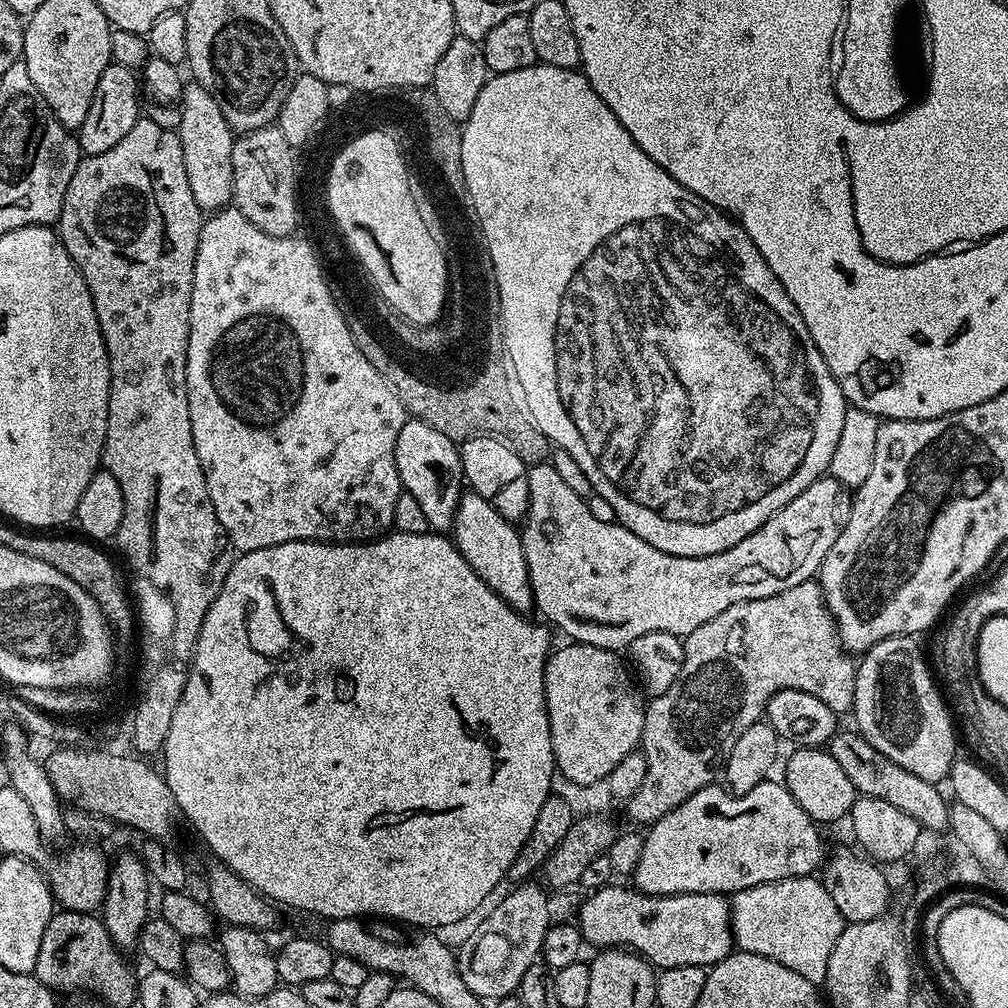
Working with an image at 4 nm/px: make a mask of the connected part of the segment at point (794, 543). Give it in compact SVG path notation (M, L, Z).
M551 462L531 465L528 470L528 485L530 486L530 502L519 533L526 554L526 566L530 574L535 611L537 613L540 611L545 616L545 618L543 617L545 621L553 620L569 636L567 637L569 641L613 650L627 649L634 642L634 638L642 638L642 634L650 634L651 632L665 632L683 638L694 630L698 630L698 626L702 626L702 622L710 622L710 618L718 618L718 614L722 614L722 610L726 610L738 602L782 594L782 590L790 590L790 586L798 586L802 582L813 579L819 573L826 554L830 554L830 546L834 546L834 542L838 542L838 534L842 534L846 522L850 522L854 495L853 489L846 487L842 482L838 482L833 476L825 474L810 486L806 486L806 490L802 490L802 494L798 494L798 498L786 502L786 506L782 506L782 510L775 512L763 526L754 530L754 534L742 538L742 542L738 542L738 546L730 546L730 550L722 550L718 554L710 554L702 558L686 558L685 556L666 554L662 550L650 546L650 542L642 542L642 538L638 538L638 534L634 534L623 524L595 516L588 509L589 501L585 497L574 494L574 490L570 490L570 486L566 486L566 481L558 475L558 470L554 470Z

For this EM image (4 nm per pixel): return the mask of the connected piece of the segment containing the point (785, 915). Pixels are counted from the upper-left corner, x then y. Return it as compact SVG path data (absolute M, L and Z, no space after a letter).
M792 876L789 880L759 884L735 893L730 903L732 938L739 951L782 962L794 974L802 974L806 982L823 985L830 950L834 950L846 922L819 879Z

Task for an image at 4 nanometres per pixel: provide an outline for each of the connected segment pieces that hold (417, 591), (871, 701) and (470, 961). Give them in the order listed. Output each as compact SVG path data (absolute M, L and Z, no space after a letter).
M392 530L392 531L389 531L389 532L388 532L388 533L387 533L387 534L385 534L385 535L383 535L383 536L381 536L381 537L380 537L380 539L379 539L379 540L369 540L369 541L367 541L367 542L321 542L321 541L318 541L318 540L295 540L295 541L294 541L294 542L286 542L286 543L285 543L285 544L279 544L279 545L278 545L278 546L266 546L266 547L265 547L265 548L263 548L263 549L262 549L262 550L254 550L254 551L253 551L253 552L246 552L246 553L243 553L243 554L240 554L240 555L237 555L237 556L236 556L236 557L235 557L235 559L233 559L233 561L232 561L232 569L230 569L230 571L229 571L229 572L228 572L228 573L227 573L227 574L226 574L226 578L225 578L225 579L224 579L224 581L223 581L223 582L222 582L222 590L218 590L218 594L217 594L217 595L216 595L216 597L215 597L215 598L214 598L214 602L213 602L213 603L212 603L212 605L211 605L211 606L210 606L210 610L206 610L206 618L205 618L205 619L204 619L204 621L203 621L203 622L202 622L202 626L201 626L201 627L200 627L200 633L199 633L199 634L198 634L198 642L197 642L197 643L196 643L196 649L195 649L195 650L194 650L194 654L193 654L193 655L192 655L192 665L191 665L191 666L190 666L190 670L189 670L189 671L188 671L188 677L187 677L187 678L186 678L186 686L185 686L185 687L184 687L184 693L183 693L183 694L182 694L182 698L181 698L181 699L180 699L180 701L179 701L179 702L178 702L178 710L174 710L174 718L173 718L173 719L172 719L172 721L171 721L171 722L170 722L170 734L166 734L166 742L165 742L165 743L164 743L164 747L163 747L163 749L162 749L162 757L163 757L163 756L164 756L164 768L163 768L163 767L162 767L162 775L163 775L163 778L164 778L164 780L165 780L165 781L166 781L166 782L167 782L167 783L168 783L168 789L169 789L169 790L170 790L170 794L171 794L171 795L172 795L172 799L173 799L173 800L175 800L175 801L176 801L176 806L177 806L177 809L179 809L179 811L180 811L180 812L181 812L181 813L182 813L182 816L183 816L183 819L184 819L184 816L185 816L185 818L186 818L186 819L188 819L188 820L189 820L189 822L190 822L190 823L192 823L192 824L193 824L193 826L194 826L194 827L196 827L196 832L197 832L197 834L198 834L198 835L200 835L200 836L201 836L201 838L202 838L202 839L204 839L204 840L205 840L205 842L206 842L206 843L208 843L208 848L209 848L209 850L210 850L210 851L212 851L212 853L211 853L211 855L212 855L212 856L213 856L213 857L215 857L215 859L217 859L217 860L221 860L221 861L222 861L222 862L223 862L223 864L224 864L224 865L226 865L226 867L228 867L228 868L229 868L229 869L230 869L230 870L234 870L234 871L235 871L235 872L237 872L237 873L238 873L238 874L239 874L239 876L240 876L240 877L242 877L242 879L244 879L244 881L246 881L246 882L247 882L247 884L249 884L249 886L251 886L251 887L252 887L252 888L255 888L255 889L256 889L256 891L257 891L257 892L259 892L259 893L260 893L260 895L261 895L261 896L266 896L266 897L268 897L268 899L269 899L269 900L271 900L271 901L273 901L273 902L275 902L275 903L276 903L276 904L277 904L277 905L280 905L280 906L283 906L283 904L285 904L285 906L286 906L286 907L288 907L288 908L297 908L297 910L298 910L298 911L300 911L300 912L313 912L313 914L314 914L314 915L316 915L316 916L325 916L325 918L326 918L326 919L325 919L325 921L328 921L328 922L331 922L331 921L334 921L334 920L347 920L347 919L349 919L349 918L369 918L369 917L368 917L368 916L385 916L385 918L386 918L386 919L388 919L388 920L401 920L401 922L402 922L402 923L404 923L404 924L417 924L417 926L418 926L418 927L420 927L420 928L417 928L417 929L420 929L420 930L440 930L440 929L436 929L436 928L448 928L448 927L450 927L450 926L451 926L451 924L456 924L456 923L458 923L458 922L459 922L459 920L464 920L464 919L466 919L466 918L467 918L467 916L468 916L468 915L470 915L470 914L471 914L471 912L472 912L472 911L474 911L474 910L475 910L475 908L476 908L476 907L478 907L478 906L479 906L479 904L480 904L480 903L482 903L482 902L483 902L483 900L484 900L484 899L486 899L486 898L487 898L487 896L488 896L488 895L490 895L490 894L491 894L491 892L492 892L492 891L494 891L494 890L495 890L495 888L496 888L496 887L498 887L498 886L499 886L499 884L500 884L500 880L501 880L501 884L502 884L502 881L503 881L503 880L504 880L504 879L505 879L505 877L507 877L507 874L508 874L508 871L509 871L509 870L510 870L510 866L511 866L511 865L512 865L512 863L513 863L513 862L514 862L514 858L518 858L518 854L519 854L519 853L520 853L520 851L521 851L521 850L522 850L522 846L523 846L523 845L524 845L524 844L527 844L527 842L528 842L528 839L529 839L529 838L530 838L530 834L531 834L531 833L532 833L532 831L533 831L533 830L534 830L534 822L538 822L538 810L542 810L542 802L546 802L546 798L547 798L547 797L548 797L548 796L551 796L551 795L553 795L553 792L554 792L554 788L552 788L552 775L553 775L553 776L554 776L554 777L555 777L555 776L556 776L556 775L557 775L557 772L558 772L558 771L557 771L557 766L556 766L556 762L555 762L555 756L554 756L554 750L552 750L552 749L551 749L551 738L550 738L550 719L548 719L548 718L547 718L547 702L546 702L546 690L545 690L545 689L544 689L544 667L545 667L545 666L546 666L546 664L547 664L547 660L548 660L548 657L549 657L549 653L550 653L550 646L548 646L548 632L547 632L547 630L546 630L546 629L544 629L544 628L543 628L543 626L544 626L544 627L545 627L545 625L544 625L544 624L543 624L543 623L540 623L540 624L541 624L541 625L540 625L540 624L531 624L531 622L530 622L530 621L528 621L528 619L529 619L529 617L528 617L528 616L527 616L527 615L525 615L525 613L522 613L522 612L518 612L518 611L516 611L516 609L515 609L515 608L512 608L512 607L511 607L511 606L509 606L509 604L507 604L507 602L506 602L506 601L504 601L504 600L503 600L503 599L502 599L502 597L501 597L501 596L499 596L499 595L498 595L498 594L494 594L494 590L490 590L490 586L486 586L486 582L482 582L482 578L478 578L478 574L474 574L474 570L473 570L473 569L472 569L472 567L471 567L471 566L470 566L470 562L466 562L466 558L462 558L462 554L461 554L461 553L460 553L460 551L459 551L459 550L457 550L457 549L456 549L456 545L455 545L455 543L453 543L453 541L452 541L452 540L451 540L451 539L449 539L449 537L448 537L448 536L447 536L447 535L444 535L444 534L437 534L437 533L435 533L435 532L433 532L433 531L431 531L431 530L430 530L430 531L429 531L429 532L427 532L427 533L426 533L426 534L402 534L402 533L401 533L401 532L398 532L398 531L395 531L395 530Z
M891 636L859 657L856 669L856 689L852 712L856 716L855 727L860 735L874 746L890 762L898 762L902 770L910 770L910 774L918 774L926 782L939 785L940 780L947 781L952 774L952 764L958 758L956 738L958 728L954 717L934 679L929 661L920 653L917 641L910 636Z
M536 882L513 887L509 896L502 897L489 910L488 917L473 930L472 937L464 944L465 952L459 953L460 973L466 986L470 986L472 993L485 1002L513 995L522 982L522 974L526 974L540 956L542 938L546 938L553 916L548 909L549 893L539 883L532 883Z

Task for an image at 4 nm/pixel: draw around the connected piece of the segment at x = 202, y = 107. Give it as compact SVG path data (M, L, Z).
M188 82L183 85L183 95L178 101L178 107L178 135L182 146L182 162L186 166L186 178L190 181L194 202L198 202L201 213L218 212L233 203L232 127L226 122L222 110L218 110L218 102L214 102L212 95L198 83Z

